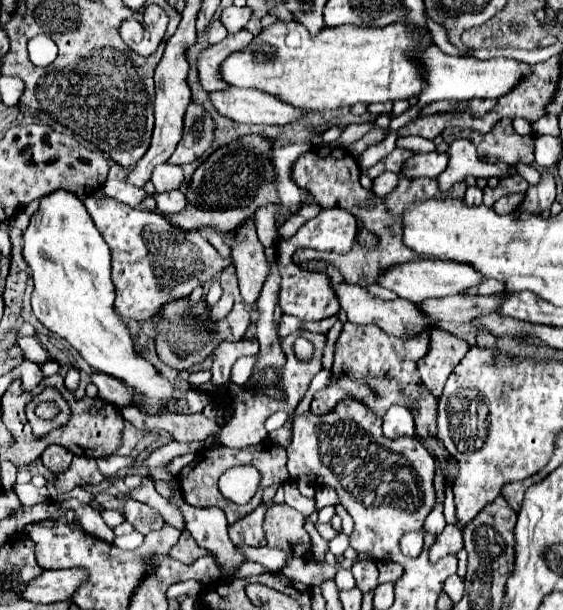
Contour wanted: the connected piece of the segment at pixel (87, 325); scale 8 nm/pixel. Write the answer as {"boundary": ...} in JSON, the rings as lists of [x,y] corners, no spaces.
{"boundary":[[[57,189],[39,201],[39,209],[31,215],[23,233],[25,261],[35,279],[31,297],[35,317],[55,335],[67,339],[83,359],[97,371],[123,379],[137,393],[145,395],[139,407],[145,413],[161,409],[177,413],[201,413],[209,403],[209,395],[201,391],[183,393],[167,379],[159,377],[155,367],[133,351],[133,339],[127,325],[115,315],[115,289],[111,283],[111,255],[83,201],[65,189]]]}

